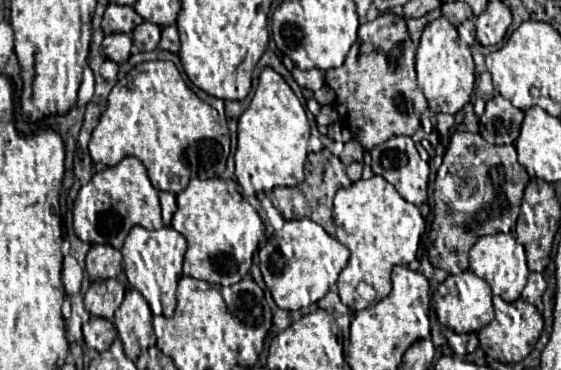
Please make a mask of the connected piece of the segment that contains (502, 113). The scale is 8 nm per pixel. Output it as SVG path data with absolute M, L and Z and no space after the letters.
M498 94L486 102L486 110L480 116L480 134L490 144L514 144L522 120L524 112Z

